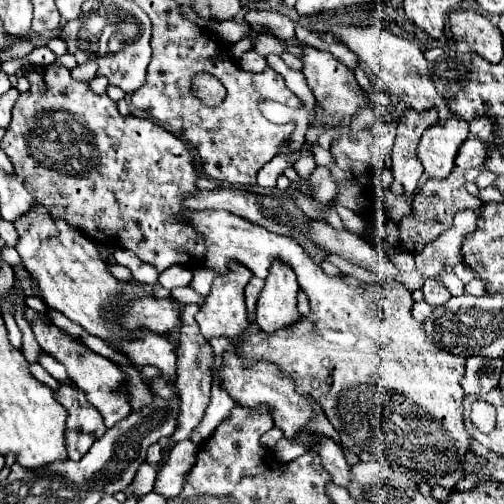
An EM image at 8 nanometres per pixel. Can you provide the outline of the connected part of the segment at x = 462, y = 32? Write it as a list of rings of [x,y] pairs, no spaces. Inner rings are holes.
[[[453,11],[449,21],[457,59],[463,65],[471,63],[471,53],[481,55],[489,63],[503,59],[503,37],[499,27],[495,27],[489,17],[475,11]]]

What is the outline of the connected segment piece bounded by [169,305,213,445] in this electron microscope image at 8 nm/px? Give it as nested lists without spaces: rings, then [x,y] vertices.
[[[185,305],[181,313],[181,341],[177,347],[177,389],[179,389],[179,415],[177,415],[177,431],[169,437],[171,443],[179,443],[183,439],[189,439],[193,429],[201,423],[205,417],[205,409],[211,399],[211,379],[209,379],[209,363],[211,363],[211,345],[203,335],[199,333],[199,325],[195,321],[195,313],[199,311],[199,305]]]

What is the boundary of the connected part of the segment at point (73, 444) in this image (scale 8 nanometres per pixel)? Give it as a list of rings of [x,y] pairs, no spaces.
[[[61,385],[55,393],[55,399],[67,409],[69,417],[75,417],[67,421],[65,443],[69,459],[79,461],[89,451],[93,441],[107,431],[101,413],[85,399],[85,393],[73,385]]]

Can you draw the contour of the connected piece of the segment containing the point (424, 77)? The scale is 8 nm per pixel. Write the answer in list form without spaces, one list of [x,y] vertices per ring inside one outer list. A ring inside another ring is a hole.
[[[337,27],[335,37],[353,53],[357,53],[359,59],[381,79],[385,89],[399,97],[405,107],[415,111],[427,111],[429,107],[435,107],[439,113],[439,123],[445,123],[449,117],[449,107],[445,107],[445,97],[435,89],[435,63],[423,57],[417,43],[399,39],[379,27]]]

